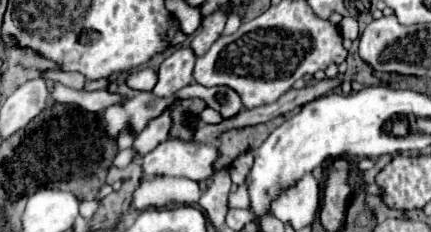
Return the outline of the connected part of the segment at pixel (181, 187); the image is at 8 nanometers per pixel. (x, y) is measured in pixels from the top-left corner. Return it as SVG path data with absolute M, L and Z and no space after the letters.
M142 175L140 185L132 195L130 209L144 211L144 209L162 209L170 203L174 205L196 205L202 191L190 179L178 177L148 177Z

